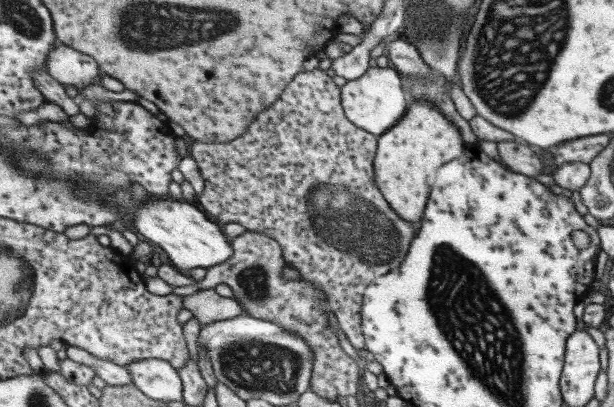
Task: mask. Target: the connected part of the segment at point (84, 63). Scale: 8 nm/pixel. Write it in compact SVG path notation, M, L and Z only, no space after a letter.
M57 43L50 51L49 62L46 62L48 74L65 86L75 86L83 92L89 84L102 86L104 73L95 58L67 46Z

